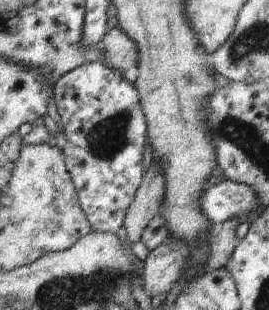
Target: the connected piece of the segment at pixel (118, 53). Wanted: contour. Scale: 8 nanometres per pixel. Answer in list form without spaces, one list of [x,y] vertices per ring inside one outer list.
[[[115,27],[109,30],[101,45],[105,50],[105,60],[111,69],[124,72],[133,66],[138,66],[139,48],[121,28]]]

